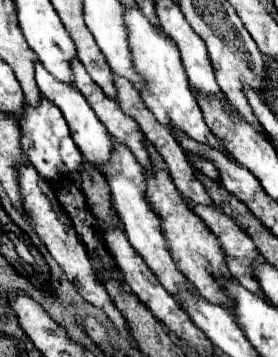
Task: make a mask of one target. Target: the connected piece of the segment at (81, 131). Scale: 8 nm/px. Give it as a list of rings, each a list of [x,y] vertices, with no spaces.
[[[39,61],[35,65],[35,79],[37,79],[37,85],[39,85],[43,97],[47,97],[53,105],[57,105],[61,109],[61,113],[63,113],[69,129],[71,129],[71,137],[77,143],[77,147],[83,153],[83,157],[87,159],[87,163],[93,163],[97,169],[101,169],[105,165],[105,161],[109,161],[109,153],[113,151],[113,145],[111,145],[111,137],[105,131],[105,125],[97,119],[93,109],[85,101],[85,97],[75,87],[57,81],[51,73],[45,71],[45,67]]]

